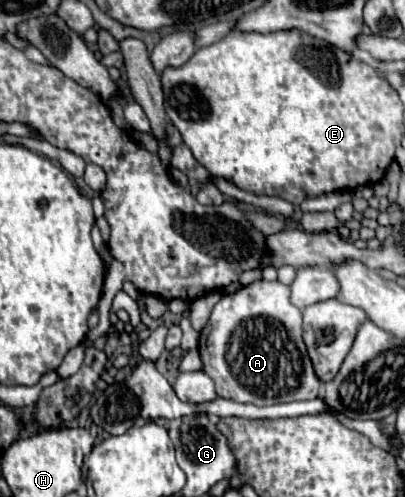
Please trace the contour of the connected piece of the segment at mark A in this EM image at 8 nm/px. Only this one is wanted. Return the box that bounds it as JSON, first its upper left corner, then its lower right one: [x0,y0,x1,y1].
[200,281,320,407]

